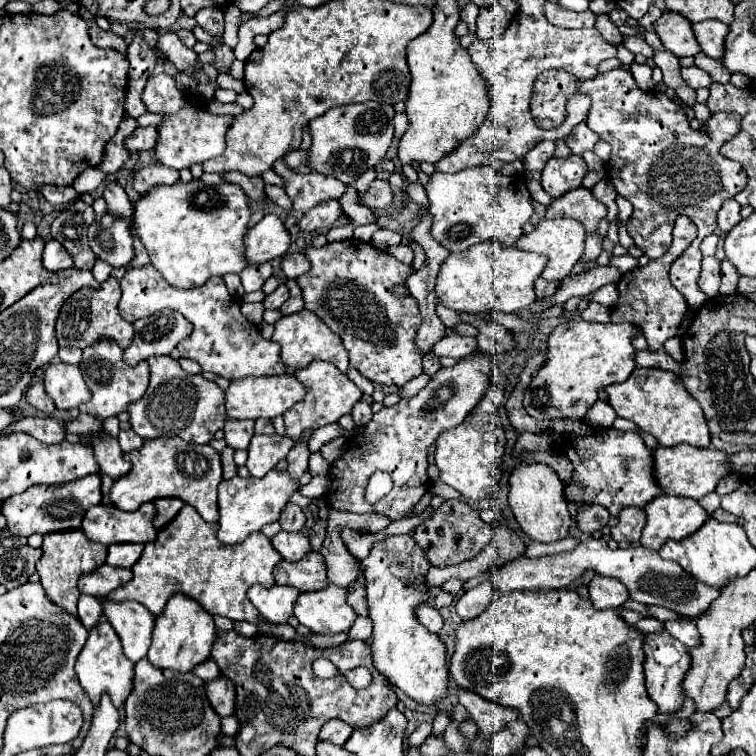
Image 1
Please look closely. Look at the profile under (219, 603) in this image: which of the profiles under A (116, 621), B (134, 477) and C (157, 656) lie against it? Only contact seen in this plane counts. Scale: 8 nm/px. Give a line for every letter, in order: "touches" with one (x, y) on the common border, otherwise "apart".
A: touches (136, 602)
B: touches (200, 514)
C: touches (190, 598)

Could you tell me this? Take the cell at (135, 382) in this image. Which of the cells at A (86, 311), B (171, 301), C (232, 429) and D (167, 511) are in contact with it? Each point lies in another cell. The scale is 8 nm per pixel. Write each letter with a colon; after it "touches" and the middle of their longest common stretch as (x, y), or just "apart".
A: touches (108, 338)
B: apart
C: apart
D: apart

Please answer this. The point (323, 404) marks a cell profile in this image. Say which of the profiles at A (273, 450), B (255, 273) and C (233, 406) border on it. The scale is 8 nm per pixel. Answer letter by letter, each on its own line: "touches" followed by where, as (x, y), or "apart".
A: touches (292, 437)
B: apart
C: touches (302, 397)

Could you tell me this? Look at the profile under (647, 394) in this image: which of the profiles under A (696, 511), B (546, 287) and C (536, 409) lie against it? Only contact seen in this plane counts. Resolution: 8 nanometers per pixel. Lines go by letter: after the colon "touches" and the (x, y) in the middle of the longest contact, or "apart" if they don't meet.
A: apart
B: apart
C: touches (620, 382)

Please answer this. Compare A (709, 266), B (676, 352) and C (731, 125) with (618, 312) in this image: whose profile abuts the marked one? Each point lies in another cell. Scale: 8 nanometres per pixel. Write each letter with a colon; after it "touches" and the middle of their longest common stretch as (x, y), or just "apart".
A: apart
B: touches (668, 339)
C: touches (680, 255)

